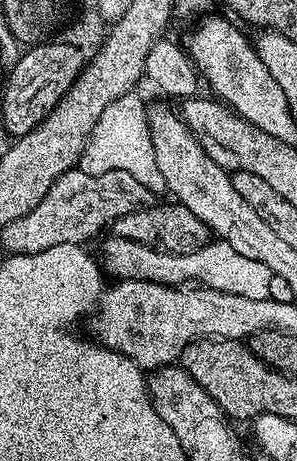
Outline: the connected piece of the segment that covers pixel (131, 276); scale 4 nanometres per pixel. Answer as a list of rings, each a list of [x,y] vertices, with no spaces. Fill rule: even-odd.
[[[110,235],[108,239],[101,248],[99,263],[108,275],[110,272],[117,280],[154,280],[157,284],[170,286],[185,286],[196,282],[207,288],[243,294],[243,298],[269,298],[272,270],[263,266],[263,262],[255,262],[255,258],[243,258],[228,247],[209,246],[200,248],[192,256],[174,256],[158,252],[139,242],[131,242],[127,238]]]

